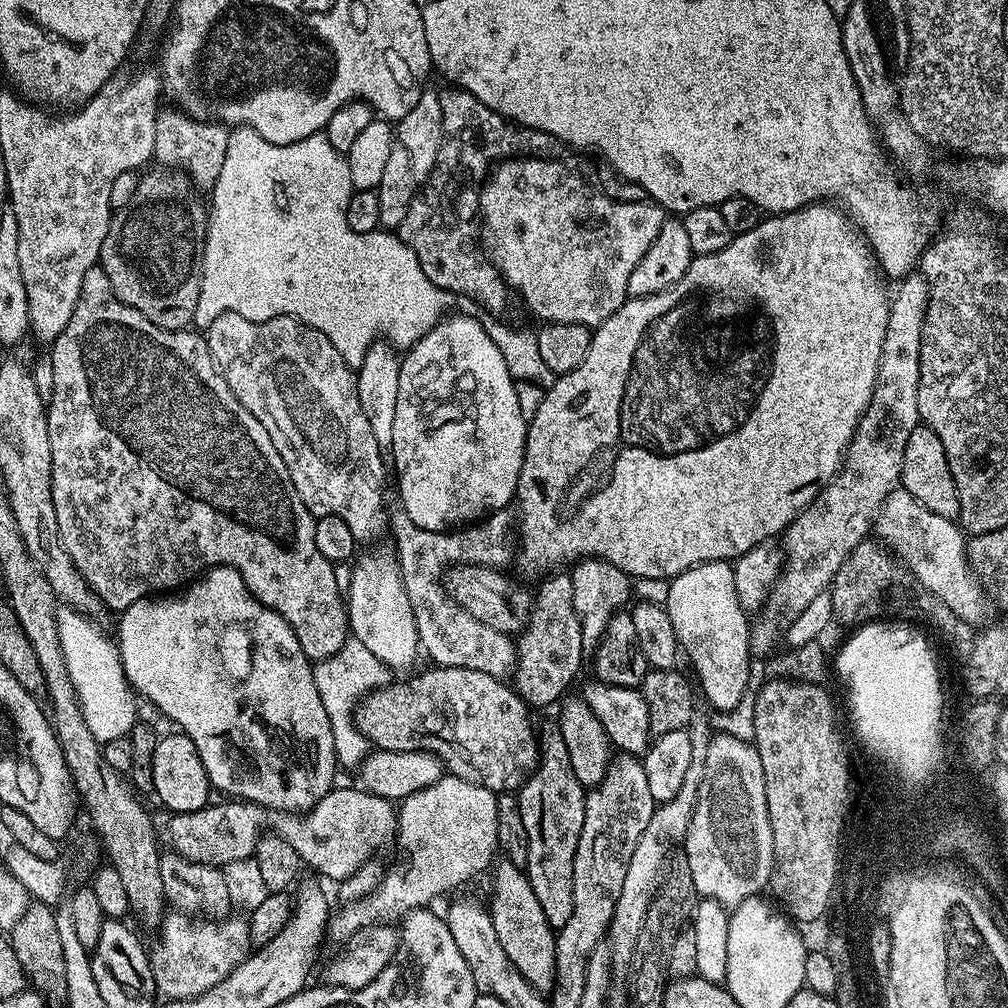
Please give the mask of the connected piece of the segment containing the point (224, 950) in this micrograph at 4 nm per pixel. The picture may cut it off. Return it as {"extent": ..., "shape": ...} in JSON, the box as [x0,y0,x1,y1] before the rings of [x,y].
{"extent":[148,910,253,1000],"shape":[[[179,910],[165,915],[158,929],[160,941],[151,945],[148,953],[157,993],[164,1000],[190,1000],[202,995],[218,986],[250,955],[253,945],[247,919],[243,915],[231,916],[217,922],[212,918],[193,918]]]}

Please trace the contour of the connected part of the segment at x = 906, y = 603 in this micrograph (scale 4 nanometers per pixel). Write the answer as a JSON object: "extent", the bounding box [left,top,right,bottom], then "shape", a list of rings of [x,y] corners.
{"extent":[830,538,973,654],"shape":[[[865,538],[842,562],[830,585],[835,623],[859,626],[874,620],[899,618],[904,622],[925,620],[940,631],[940,636],[956,652],[967,654],[972,650],[973,625],[962,622],[942,598],[937,598],[916,580],[916,575],[900,559],[889,552],[879,539]]]}

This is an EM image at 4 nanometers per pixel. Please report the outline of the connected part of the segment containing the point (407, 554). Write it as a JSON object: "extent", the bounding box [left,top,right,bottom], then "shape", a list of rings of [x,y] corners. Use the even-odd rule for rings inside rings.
{"extent":[392,511,516,678],"shape":[[[397,511],[392,520],[392,536],[396,539],[394,551],[400,561],[400,573],[410,594],[410,606],[418,630],[420,648],[429,656],[433,665],[441,668],[482,670],[482,674],[508,678],[516,666],[516,646],[507,632],[487,628],[465,608],[460,608],[448,596],[442,577],[449,568],[458,564],[479,564],[503,569],[508,551],[513,551],[514,516],[511,511],[493,512],[475,526],[447,532],[427,532],[418,527],[403,512]],[[512,540],[512,544],[511,544]]]}

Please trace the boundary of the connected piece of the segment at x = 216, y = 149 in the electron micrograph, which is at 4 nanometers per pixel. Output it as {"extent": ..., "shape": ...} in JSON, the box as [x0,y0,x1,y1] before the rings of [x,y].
{"extent":[152,106,229,190],"shape":[[[164,106],[156,113],[152,155],[157,165],[187,174],[197,189],[211,190],[218,182],[218,174],[222,174],[228,134],[229,129],[219,122],[196,120],[175,106]]]}

